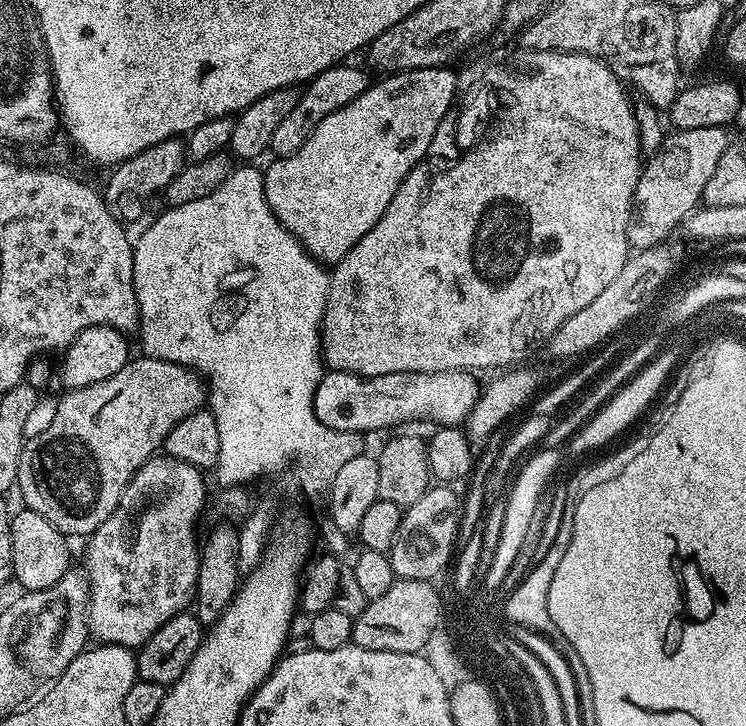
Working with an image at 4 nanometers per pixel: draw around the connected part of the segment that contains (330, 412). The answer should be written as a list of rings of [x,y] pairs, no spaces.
[[[328,370],[314,394],[314,414],[330,430],[361,434],[411,420],[429,420],[432,426],[460,426],[474,410],[482,391],[481,381],[472,376],[475,375],[468,370],[395,372],[370,377]]]

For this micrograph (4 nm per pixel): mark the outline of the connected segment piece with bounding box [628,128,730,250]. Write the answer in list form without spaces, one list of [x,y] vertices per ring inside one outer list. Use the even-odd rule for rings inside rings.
[[[682,128],[665,135],[663,147],[649,155],[640,170],[632,217],[628,220],[629,249],[665,243],[667,236],[697,211],[706,182],[710,182],[710,174],[714,174],[714,166],[718,166],[718,158],[722,158],[728,145],[730,136],[726,133],[724,128]]]

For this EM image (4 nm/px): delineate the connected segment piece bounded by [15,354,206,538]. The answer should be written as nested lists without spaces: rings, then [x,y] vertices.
[[[147,354],[141,355],[141,357],[141,360],[136,360],[136,358],[129,359],[128,364],[122,366],[122,370],[118,370],[118,374],[114,374],[102,382],[94,382],[85,388],[74,388],[65,391],[63,393],[65,396],[56,404],[56,413],[53,414],[52,421],[37,436],[29,435],[24,441],[24,448],[20,452],[15,482],[15,487],[17,489],[20,488],[20,496],[24,499],[22,501],[23,507],[42,514],[42,518],[46,518],[46,522],[50,522],[56,529],[67,534],[69,537],[81,536],[81,538],[87,538],[91,536],[95,528],[102,526],[102,522],[106,522],[106,518],[110,518],[110,514],[114,514],[114,510],[118,506],[118,502],[122,498],[130,478],[145,462],[152,459],[154,454],[161,451],[164,439],[170,434],[170,430],[174,430],[174,426],[184,416],[189,416],[192,412],[199,412],[205,407],[205,381],[197,373],[193,372],[192,369],[183,368],[180,364],[175,364],[174,362],[155,360]]]

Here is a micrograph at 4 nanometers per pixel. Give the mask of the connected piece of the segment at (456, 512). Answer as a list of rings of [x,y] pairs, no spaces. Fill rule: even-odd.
[[[432,486],[418,502],[403,509],[398,534],[388,553],[394,574],[401,580],[435,581],[435,576],[454,560],[452,543],[460,532],[460,500],[448,486]]]

